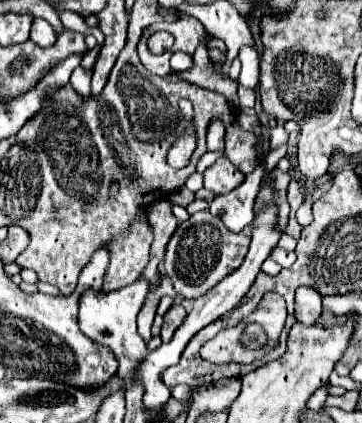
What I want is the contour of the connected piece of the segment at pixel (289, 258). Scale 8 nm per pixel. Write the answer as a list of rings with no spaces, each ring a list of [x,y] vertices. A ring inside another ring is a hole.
[[[276,247],[270,255],[272,260],[278,262],[282,268],[290,268],[296,260],[296,254],[294,252],[288,252],[288,250],[282,250],[280,247]]]

